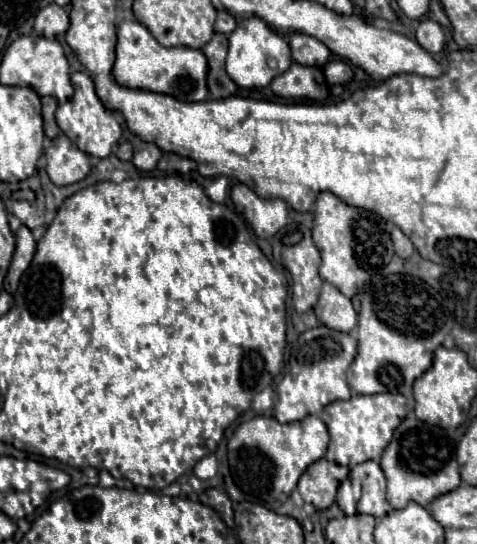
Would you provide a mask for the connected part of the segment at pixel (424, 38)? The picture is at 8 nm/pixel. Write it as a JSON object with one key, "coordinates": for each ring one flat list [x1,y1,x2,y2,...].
{"coordinates":[[422,19,416,29,416,41,428,53,440,53,444,47,444,33,442,27,432,19]]}

